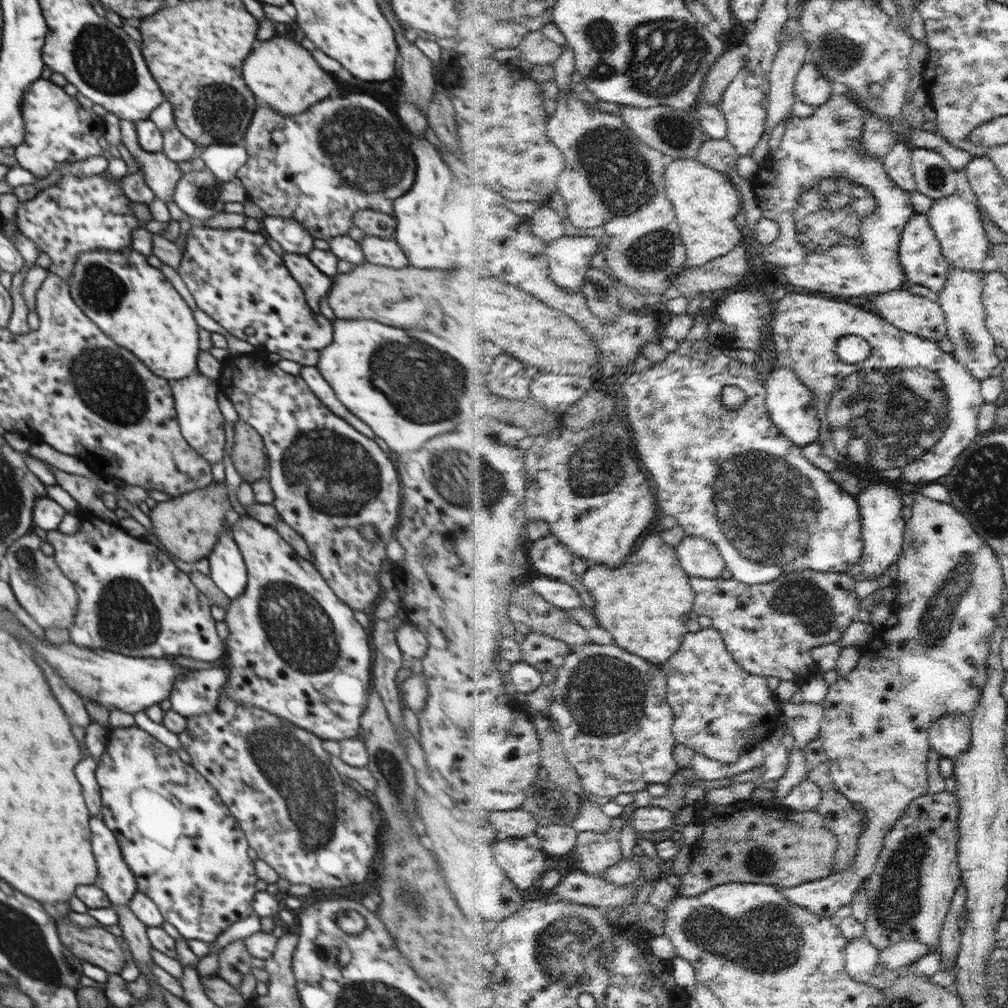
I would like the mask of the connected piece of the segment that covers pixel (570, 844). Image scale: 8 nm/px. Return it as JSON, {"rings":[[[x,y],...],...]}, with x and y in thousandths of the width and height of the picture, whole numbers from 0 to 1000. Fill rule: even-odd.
{"rings":[[[567,817],[536,818],[532,834],[545,848],[560,849],[572,842],[574,823]]]}

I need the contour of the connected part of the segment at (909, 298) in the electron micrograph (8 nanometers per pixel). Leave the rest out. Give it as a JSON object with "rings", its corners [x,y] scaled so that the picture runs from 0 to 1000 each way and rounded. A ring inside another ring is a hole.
{"rings":[[[900,284],[867,295],[864,304],[896,328],[928,338],[940,334],[940,319],[931,298],[909,293]]]}

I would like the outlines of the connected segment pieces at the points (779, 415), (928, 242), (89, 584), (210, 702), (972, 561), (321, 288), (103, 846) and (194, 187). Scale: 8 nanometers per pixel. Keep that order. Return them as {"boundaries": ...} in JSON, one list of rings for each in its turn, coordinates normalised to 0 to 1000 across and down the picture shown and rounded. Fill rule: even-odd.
{"boundaries":[[[[770,365],[766,367],[765,374],[761,378],[761,385],[763,386],[761,401],[764,411],[780,433],[783,433],[784,437],[787,437],[793,443],[813,438],[815,417],[810,405],[811,393],[795,373],[783,366]]],[[[908,210],[908,214],[903,218],[902,225],[899,226],[895,236],[894,255],[895,263],[899,265],[899,271],[902,274],[902,281],[920,284],[928,294],[935,290],[935,286],[941,278],[944,263],[938,257],[937,248],[934,246],[934,239],[931,238],[926,225],[922,222],[920,212]]],[[[90,509],[87,514],[79,517],[79,523],[73,530],[64,530],[59,526],[47,527],[47,539],[54,544],[54,557],[60,563],[60,566],[66,571],[66,573],[73,579],[75,586],[77,587],[77,607],[73,618],[67,623],[68,631],[73,639],[77,639],[79,643],[105,645],[122,649],[123,651],[139,652],[139,653],[159,653],[174,651],[187,651],[187,653],[192,653],[192,655],[202,655],[202,657],[212,657],[216,655],[223,646],[223,637],[216,632],[214,623],[216,617],[212,615],[208,608],[209,598],[207,594],[195,585],[192,577],[188,573],[188,569],[183,569],[180,567],[170,557],[165,550],[162,550],[157,543],[151,539],[148,539],[144,535],[135,534],[127,530],[119,522],[111,519],[106,519],[101,514]]],[[[190,664],[173,679],[168,691],[170,703],[185,712],[210,706],[216,699],[219,684],[225,675],[223,664]]],[[[913,487],[907,489],[907,499],[905,502],[906,511],[901,517],[899,530],[898,530],[898,548],[892,557],[892,573],[890,574],[890,583],[893,588],[893,605],[891,605],[890,613],[891,619],[885,623],[876,626],[875,637],[867,634],[864,638],[865,641],[861,645],[861,649],[856,645],[853,653],[853,659],[845,664],[839,672],[831,675],[831,677],[824,681],[824,685],[820,695],[817,697],[819,701],[819,711],[815,716],[814,726],[813,732],[817,735],[820,745],[823,749],[825,770],[829,778],[839,787],[843,794],[852,797],[858,803],[858,825],[854,831],[854,844],[849,851],[849,857],[839,862],[839,864],[828,864],[827,868],[814,874],[806,874],[788,881],[778,881],[776,884],[780,886],[780,890],[786,892],[792,898],[800,898],[808,906],[813,907],[816,910],[825,910],[835,899],[839,897],[846,897],[849,893],[849,886],[858,880],[862,871],[869,863],[871,853],[874,852],[875,845],[878,844],[881,828],[886,824],[887,818],[898,809],[902,804],[903,798],[907,793],[913,792],[919,788],[921,784],[921,769],[919,764],[919,756],[921,754],[922,744],[922,722],[925,720],[927,714],[935,712],[937,709],[950,709],[961,708],[963,709],[968,705],[970,694],[974,691],[974,682],[978,680],[980,675],[980,650],[982,650],[982,635],[990,618],[990,612],[996,603],[998,597],[997,593],[997,580],[993,558],[990,558],[989,551],[984,547],[981,540],[969,529],[965,523],[964,518],[946,503],[942,497],[932,497],[923,495]],[[875,641],[883,645],[885,651],[871,651],[871,643],[877,649]]],[[[283,250],[279,256],[288,272],[298,281],[300,289],[304,291],[304,301],[312,310],[316,311],[317,296],[325,294],[330,281],[328,275],[312,264],[304,253]]],[[[99,810],[89,812],[91,845],[96,855],[96,876],[111,898],[125,898],[136,883],[134,867],[123,855],[117,833]]],[[[206,168],[183,172],[175,182],[172,199],[187,215],[205,218],[223,209],[224,200],[245,198],[245,188],[234,175],[228,180],[216,180]]]]}

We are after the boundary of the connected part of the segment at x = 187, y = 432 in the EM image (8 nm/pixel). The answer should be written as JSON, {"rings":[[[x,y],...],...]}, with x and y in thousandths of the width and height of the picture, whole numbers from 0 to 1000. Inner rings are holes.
{"rings":[[[192,369],[170,381],[173,389],[173,405],[181,433],[185,438],[196,447],[208,460],[221,456],[224,435],[222,429],[222,414],[216,404],[217,383],[215,378]]]}

